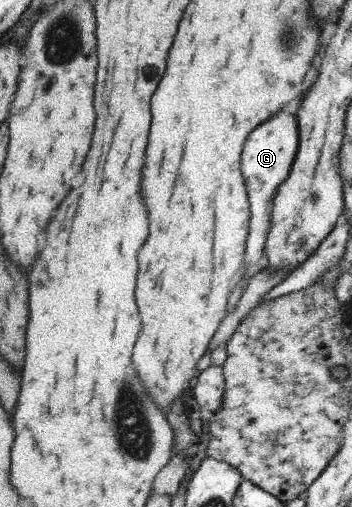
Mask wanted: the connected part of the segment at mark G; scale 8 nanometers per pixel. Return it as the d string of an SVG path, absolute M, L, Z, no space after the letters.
M277 112L263 124L259 124L245 140L243 152L241 152L241 174L245 180L245 190L247 190L247 200L249 200L250 219L249 234L247 234L247 248L243 254L243 266L241 266L241 278L231 289L229 302L227 302L227 312L236 307L237 301L244 291L246 282L259 270L259 258L263 256L265 239L270 227L270 212L272 209L272 198L277 186L289 174L290 166L296 155L299 137L296 123L296 115L289 112Z

